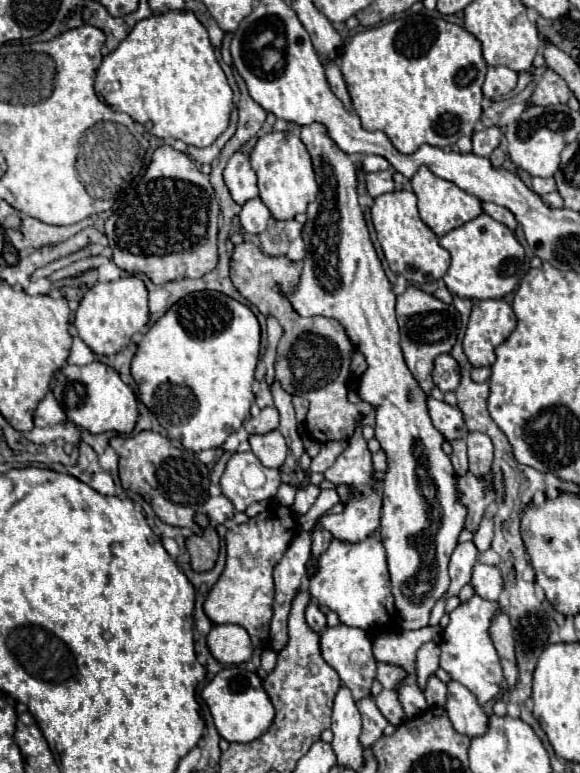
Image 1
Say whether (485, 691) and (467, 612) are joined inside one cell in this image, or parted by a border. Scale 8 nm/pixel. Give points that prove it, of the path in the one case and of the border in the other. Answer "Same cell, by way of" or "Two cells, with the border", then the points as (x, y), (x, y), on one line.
Same cell, by way of (479, 681), (468, 623)

